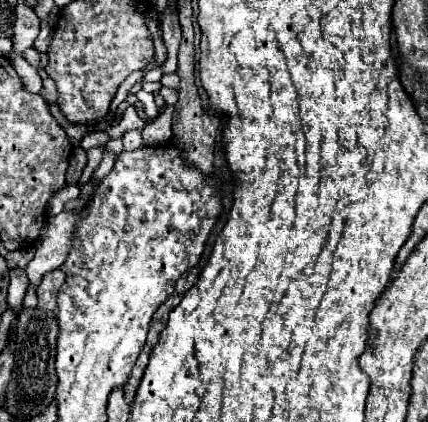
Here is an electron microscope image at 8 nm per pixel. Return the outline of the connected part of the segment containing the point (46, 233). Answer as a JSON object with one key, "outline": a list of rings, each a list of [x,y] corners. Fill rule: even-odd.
{"outline":[[[62,211],[60,215],[48,217],[36,241],[36,255],[26,265],[26,275],[32,285],[40,285],[42,273],[54,271],[64,263],[74,239],[72,231],[78,219],[80,219],[80,211],[72,211],[72,213]]]}

